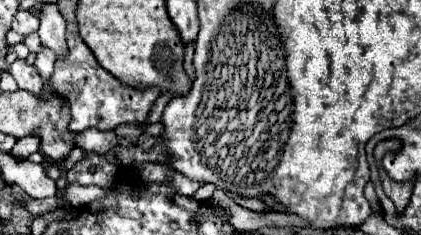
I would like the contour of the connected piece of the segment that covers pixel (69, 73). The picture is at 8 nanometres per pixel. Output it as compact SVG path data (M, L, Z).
M69 32L67 44L69 44L69 56L57 62L57 68L53 76L49 78L49 86L63 100L67 100L71 108L75 108L75 118L71 120L69 130L73 132L83 132L87 128L115 130L119 124L139 124L143 132L151 136L161 136L161 124L147 122L147 114L159 96L159 88L137 90L137 88L129 88L121 84L115 76L111 76L99 66L93 52L87 48L87 44L77 34Z

